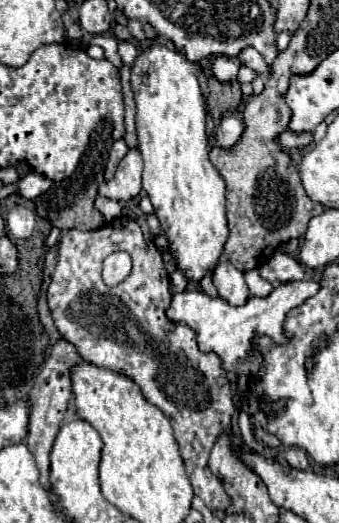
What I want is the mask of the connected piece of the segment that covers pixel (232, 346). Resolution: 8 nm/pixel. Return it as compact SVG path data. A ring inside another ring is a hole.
M296 281L296 283L282 283L278 285L266 299L250 297L242 307L232 307L224 299L212 299L202 291L184 291L172 297L170 309L166 309L166 317L174 323L184 323L190 329L196 329L198 347L204 353L216 353L222 359L222 369L232 373L246 373L256 375L262 363L262 357L256 353L256 343L250 343L254 337L270 335L276 343L286 343L282 323L286 313L300 305L304 299L312 297L320 289L318 281Z

